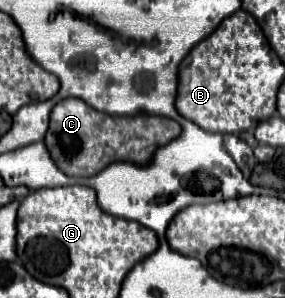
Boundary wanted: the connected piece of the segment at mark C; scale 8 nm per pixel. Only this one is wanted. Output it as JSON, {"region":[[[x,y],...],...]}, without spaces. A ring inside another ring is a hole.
{"region":[[[64,98],[54,106],[50,114],[50,128],[46,132],[44,144],[56,166],[66,176],[88,178],[118,160],[148,164],[154,150],[178,138],[178,134],[180,124],[164,116],[110,116],[90,108],[80,98]]]}

